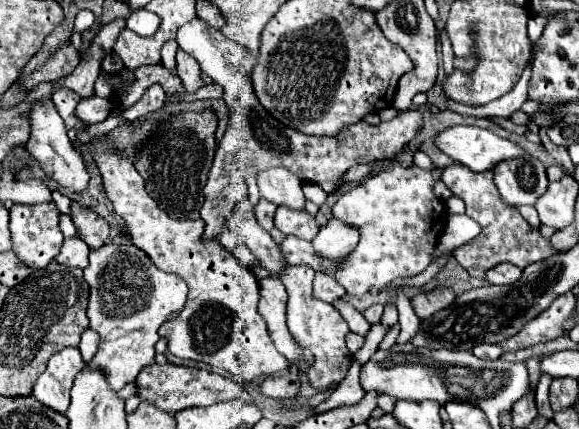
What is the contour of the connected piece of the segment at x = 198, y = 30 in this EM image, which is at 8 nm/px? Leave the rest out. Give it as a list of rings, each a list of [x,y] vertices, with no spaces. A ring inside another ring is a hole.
[[[195,17],[189,25],[183,25],[179,29],[179,47],[187,51],[193,59],[197,59],[201,71],[209,75],[215,83],[223,87],[223,99],[227,107],[231,109],[229,127],[219,141],[219,147],[215,151],[215,161],[209,171],[209,181],[203,189],[205,203],[201,207],[201,219],[205,221],[205,239],[213,239],[221,233],[223,221],[231,213],[235,205],[235,195],[227,195],[227,191],[235,191],[235,185],[231,185],[231,173],[235,169],[235,147],[239,155],[245,155],[257,171],[265,171],[271,167],[285,167],[301,181],[317,183],[327,195],[339,191],[339,185],[343,183],[343,175],[357,163],[373,163],[387,157],[395,157],[401,153],[401,149],[419,133],[423,127],[423,115],[419,111],[403,111],[393,121],[369,125],[365,121],[359,121],[351,127],[347,127],[337,137],[309,137],[299,131],[291,131],[289,127],[281,127],[277,119],[271,119],[263,107],[259,107],[259,101],[255,99],[253,87],[251,87],[251,71],[255,67],[255,61],[247,57],[247,51],[237,45],[235,41],[227,39],[221,31],[209,27],[199,17]]]

